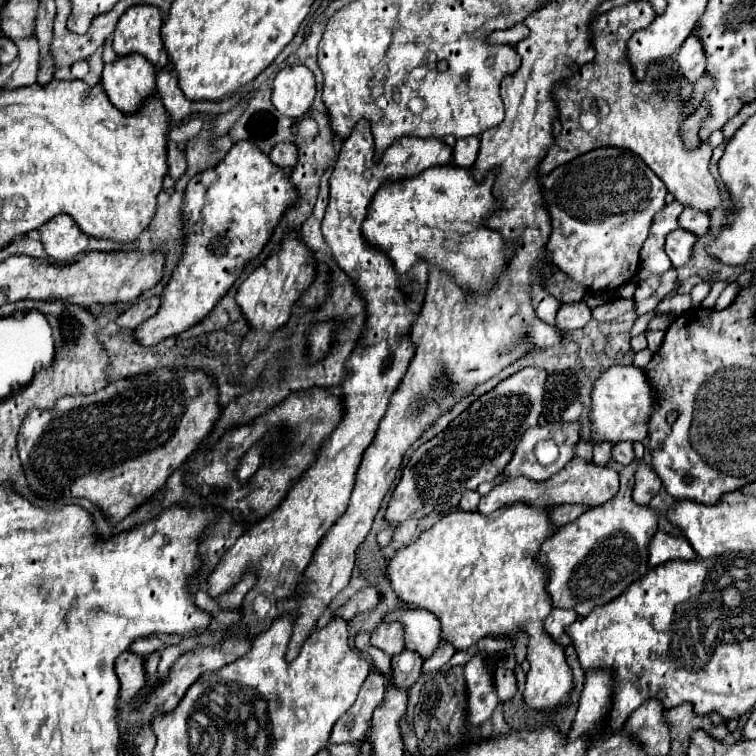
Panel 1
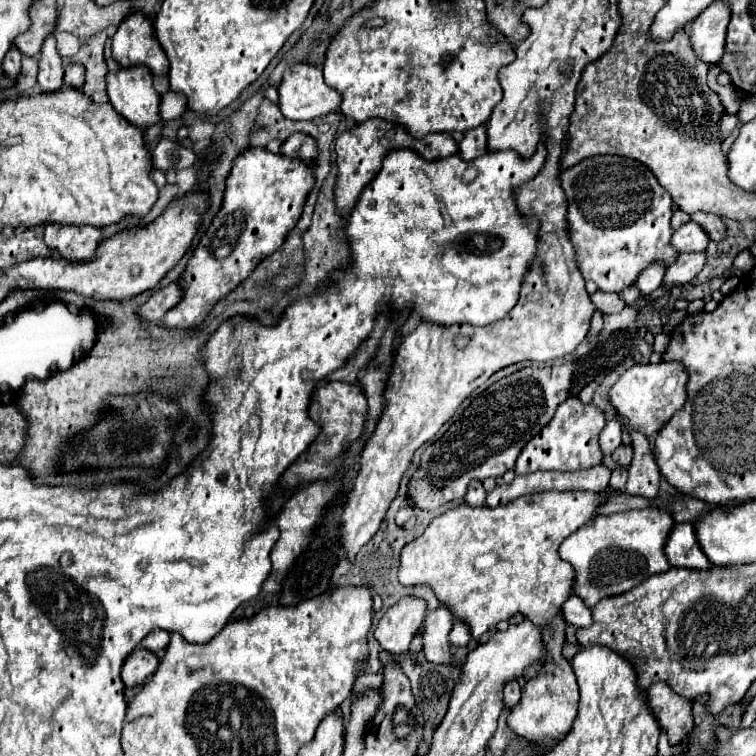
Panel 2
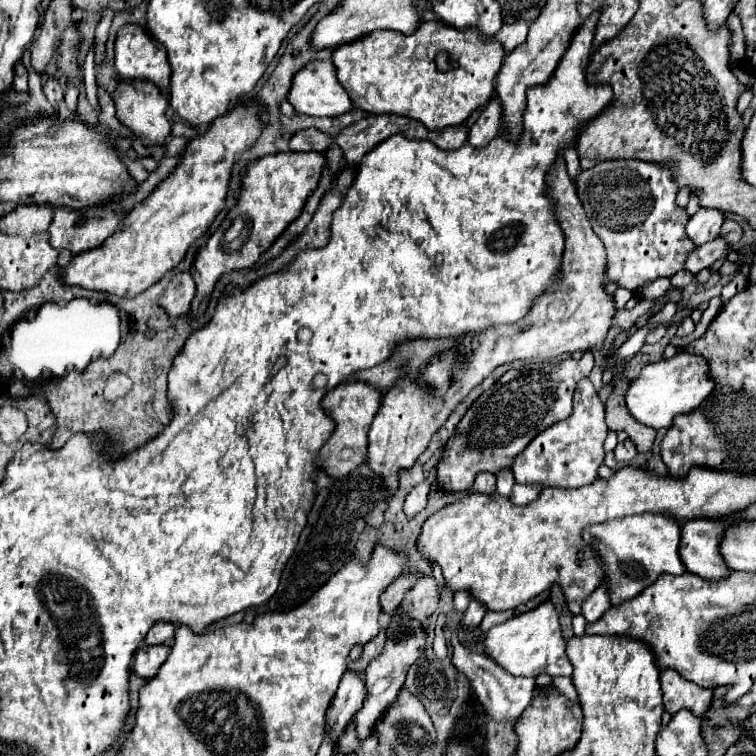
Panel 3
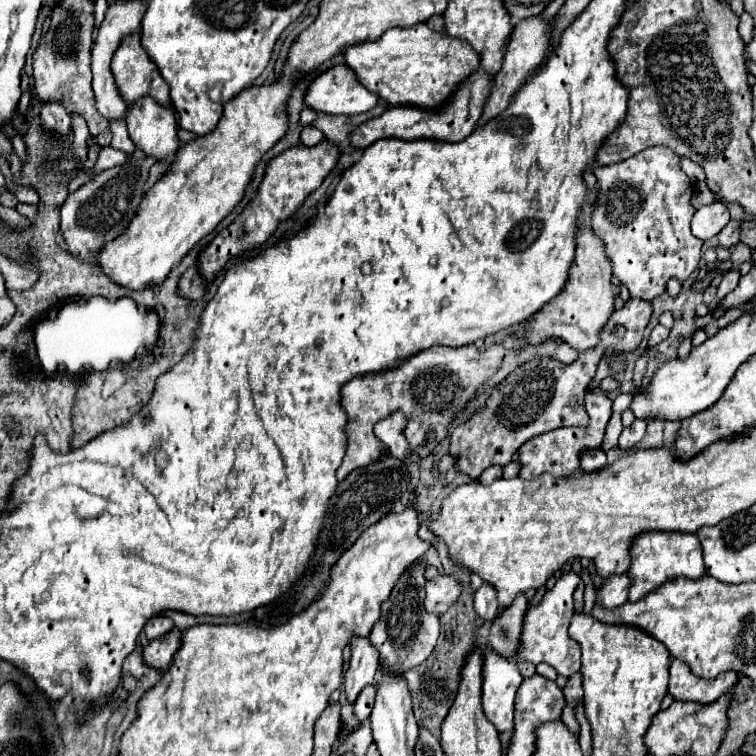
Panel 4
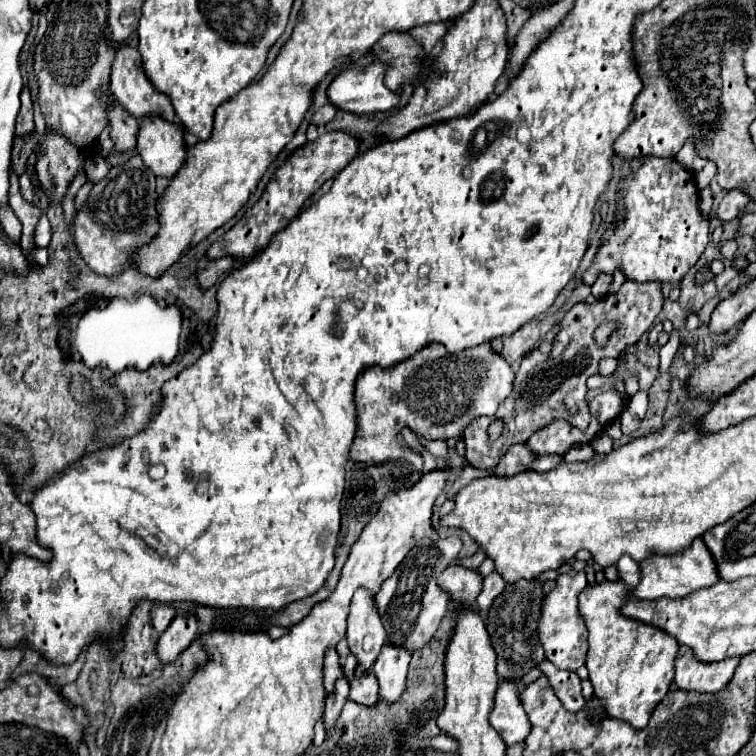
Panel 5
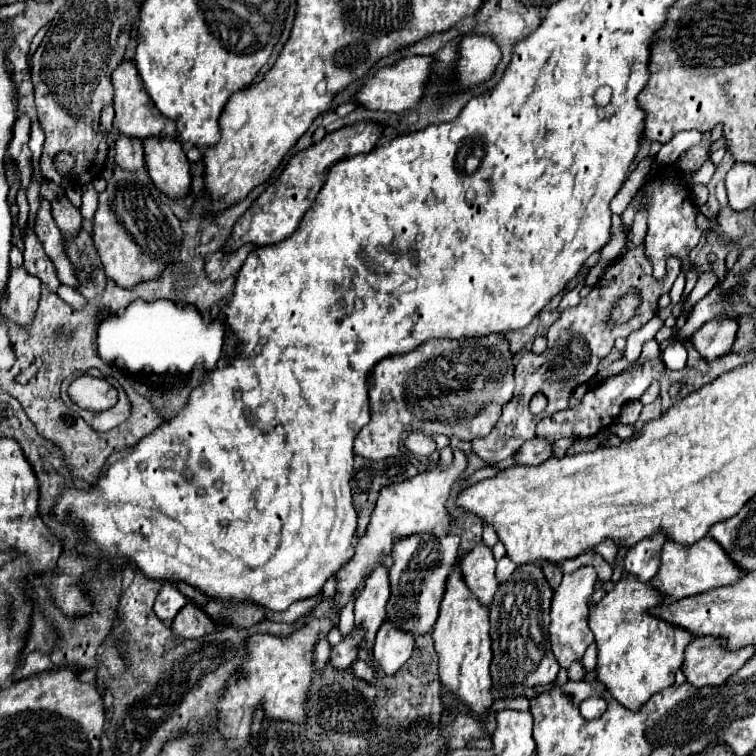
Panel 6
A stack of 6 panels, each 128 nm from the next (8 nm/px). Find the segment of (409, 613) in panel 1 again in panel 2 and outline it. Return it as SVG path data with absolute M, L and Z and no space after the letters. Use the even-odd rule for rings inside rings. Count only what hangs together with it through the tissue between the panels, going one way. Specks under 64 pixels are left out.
M440 606L438 610L428 612L426 622L422 624L424 628L422 650L430 662L460 666L458 662L454 662L454 656L450 654L450 644L448 644L448 632L452 630L452 624L454 624L454 614L450 608Z

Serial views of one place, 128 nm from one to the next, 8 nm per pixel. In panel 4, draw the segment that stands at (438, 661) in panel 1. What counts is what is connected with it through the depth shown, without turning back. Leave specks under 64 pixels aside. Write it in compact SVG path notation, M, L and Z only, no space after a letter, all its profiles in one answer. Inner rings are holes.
M484 582L482 588L476 590L474 610L486 620L492 620L498 614L498 598L496 598L496 588L492 584Z

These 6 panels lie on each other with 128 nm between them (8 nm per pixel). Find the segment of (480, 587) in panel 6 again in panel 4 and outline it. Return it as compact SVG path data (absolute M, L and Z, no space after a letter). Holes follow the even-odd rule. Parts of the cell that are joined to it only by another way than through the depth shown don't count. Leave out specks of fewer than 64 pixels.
M438 574L436 578L426 582L426 600L424 606L428 612L444 614L462 594L462 582L448 574Z

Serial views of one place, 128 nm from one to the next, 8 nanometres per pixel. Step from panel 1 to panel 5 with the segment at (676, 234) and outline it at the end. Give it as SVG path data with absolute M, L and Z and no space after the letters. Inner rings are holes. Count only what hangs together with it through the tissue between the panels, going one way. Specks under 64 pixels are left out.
M732 188L720 202L720 208L718 208L718 218L720 220L732 220L736 218L744 208L746 204L750 202L750 196L746 192L742 192L740 188Z

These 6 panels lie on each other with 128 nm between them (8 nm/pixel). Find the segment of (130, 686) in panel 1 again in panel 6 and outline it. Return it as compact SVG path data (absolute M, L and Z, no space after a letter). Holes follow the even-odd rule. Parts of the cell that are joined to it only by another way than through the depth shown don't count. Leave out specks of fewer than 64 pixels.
M188 602L174 618L172 630L184 638L202 638L216 630L214 620L194 602Z

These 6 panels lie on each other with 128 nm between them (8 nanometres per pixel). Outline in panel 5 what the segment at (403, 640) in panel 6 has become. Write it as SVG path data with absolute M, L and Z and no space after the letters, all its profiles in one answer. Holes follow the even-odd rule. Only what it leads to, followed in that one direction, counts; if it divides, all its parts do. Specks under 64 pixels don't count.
M388 642L382 646L380 656L376 658L376 662L372 666L372 672L380 684L380 698L382 700L394 702L404 692L408 662L410 662L408 650L388 644Z

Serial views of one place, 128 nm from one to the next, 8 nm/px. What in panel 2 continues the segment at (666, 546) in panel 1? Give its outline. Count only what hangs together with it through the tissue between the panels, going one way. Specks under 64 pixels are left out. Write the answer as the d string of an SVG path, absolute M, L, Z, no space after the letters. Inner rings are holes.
M676 524L672 528L672 536L668 536L668 560L676 568L692 568L692 570L708 570L712 564L708 556L702 552L694 524Z

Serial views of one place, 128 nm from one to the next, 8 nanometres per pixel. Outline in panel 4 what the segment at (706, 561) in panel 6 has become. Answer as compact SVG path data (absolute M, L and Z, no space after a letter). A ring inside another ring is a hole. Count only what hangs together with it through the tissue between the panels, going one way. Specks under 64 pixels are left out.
M648 532L648 534L640 536L640 540L636 540L636 544L632 546L632 564L630 564L628 576L632 582L630 592L628 592L630 602L638 602L646 594L660 588L662 584L676 580L680 576L688 578L688 580L700 580L702 576L706 576L706 566L704 566L698 536L678 534L678 532L668 532L668 534L666 532L662 532L662 534Z

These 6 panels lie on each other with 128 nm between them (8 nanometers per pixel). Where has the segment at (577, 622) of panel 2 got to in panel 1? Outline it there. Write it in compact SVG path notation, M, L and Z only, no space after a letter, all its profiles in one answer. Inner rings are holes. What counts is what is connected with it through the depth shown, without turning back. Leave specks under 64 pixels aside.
M554 608L550 612L550 616L544 620L544 628L550 636L558 638L572 622L576 622L576 612L570 610L570 608Z

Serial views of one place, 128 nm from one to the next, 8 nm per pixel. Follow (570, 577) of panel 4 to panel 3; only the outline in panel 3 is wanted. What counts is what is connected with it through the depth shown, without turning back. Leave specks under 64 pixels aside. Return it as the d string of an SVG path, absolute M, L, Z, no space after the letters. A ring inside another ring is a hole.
M552 600L542 602L538 608L518 614L512 620L494 626L484 640L486 654L490 654L502 668L516 676L572 676L572 664L566 656L566 642L558 620L558 610Z

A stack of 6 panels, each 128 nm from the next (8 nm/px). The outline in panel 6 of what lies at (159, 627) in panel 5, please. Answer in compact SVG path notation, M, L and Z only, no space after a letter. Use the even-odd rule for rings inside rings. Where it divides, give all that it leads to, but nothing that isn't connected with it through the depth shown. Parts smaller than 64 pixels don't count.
M164 582L156 596L154 612L156 612L156 616L160 616L160 620L172 620L186 602L188 602L188 598L184 594L180 594L172 582Z

